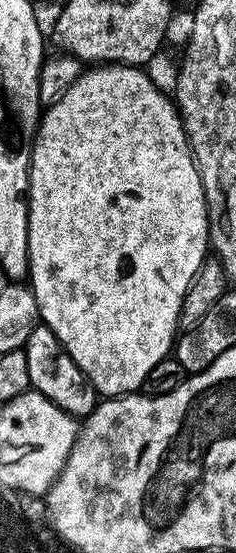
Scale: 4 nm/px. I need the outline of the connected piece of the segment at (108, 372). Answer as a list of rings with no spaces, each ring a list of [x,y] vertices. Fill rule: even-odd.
[[[96,64],[91,68],[81,72],[68,88],[61,94],[55,102],[51,103],[43,111],[39,126],[36,127],[36,141],[32,143],[32,164],[28,172],[28,273],[30,275],[30,289],[32,295],[36,297],[36,308],[38,318],[45,326],[49,326],[58,336],[60,343],[66,348],[66,352],[78,364],[78,368],[88,377],[89,384],[96,389],[97,395],[100,396],[119,396],[121,394],[131,394],[139,391],[143,387],[146,376],[150,376],[150,368],[158,364],[161,360],[169,357],[170,351],[174,346],[174,339],[178,334],[180,326],[180,309],[182,300],[186,296],[188,286],[193,278],[196,277],[198,268],[203,264],[206,255],[210,250],[208,240],[208,209],[204,203],[204,189],[200,183],[200,174],[196,170],[196,162],[192,158],[192,151],[188,148],[188,137],[184,134],[184,125],[180,119],[180,111],[176,109],[175,101],[168,98],[144,75],[145,71],[139,66],[126,66],[123,64]]]

